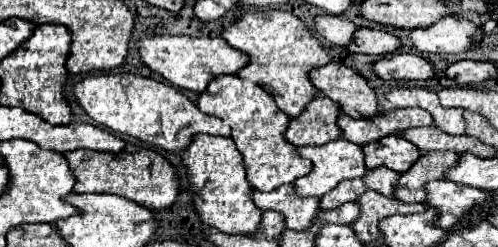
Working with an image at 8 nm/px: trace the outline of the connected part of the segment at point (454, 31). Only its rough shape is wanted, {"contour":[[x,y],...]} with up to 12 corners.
{"contour":[[448,16],[410,32],[420,52],[464,54],[480,28]]}

